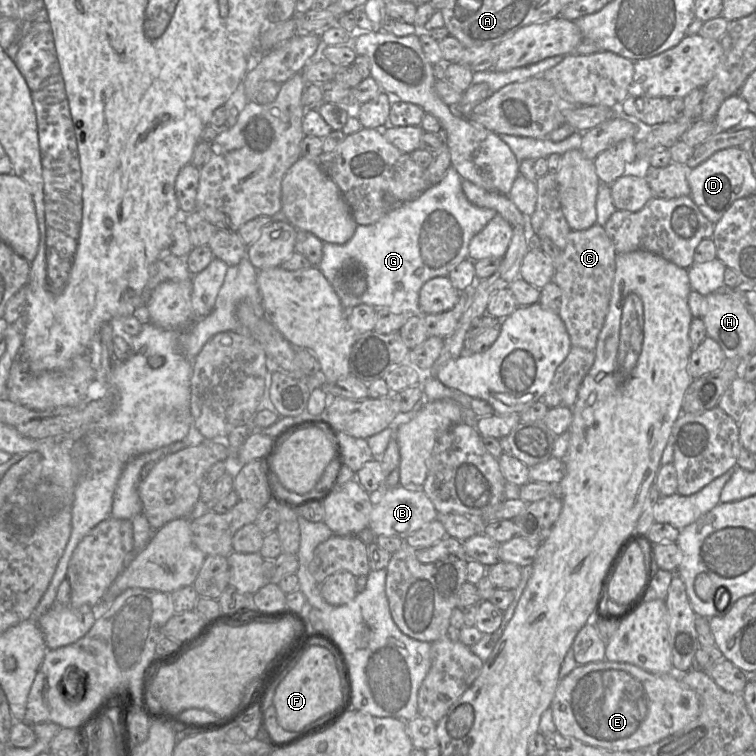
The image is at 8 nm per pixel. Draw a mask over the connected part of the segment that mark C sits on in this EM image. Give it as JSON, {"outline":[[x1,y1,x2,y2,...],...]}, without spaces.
{"outline":[[595,224,586,230,571,231,567,237,565,248,561,250,560,256,555,261,553,281,562,293,558,315,565,324,572,347,579,347,587,351,594,351,596,348,597,339,609,309,616,269,616,255,615,247,604,227]]}

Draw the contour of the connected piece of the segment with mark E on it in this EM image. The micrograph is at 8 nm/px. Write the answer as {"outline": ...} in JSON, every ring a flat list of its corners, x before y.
{"outline":[[624,662,577,665,558,683,551,702,553,722,565,737,610,751,635,751,675,734,700,713,697,693,670,673,654,674]]}

